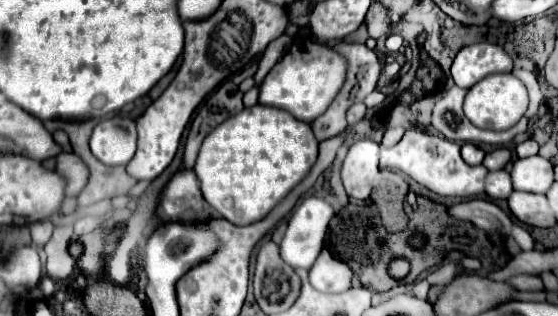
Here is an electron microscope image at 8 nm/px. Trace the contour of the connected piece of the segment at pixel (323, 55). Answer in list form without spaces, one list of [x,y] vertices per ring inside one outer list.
[[[295,39],[289,51],[275,63],[275,67],[265,75],[263,83],[259,85],[259,103],[285,109],[299,121],[311,123],[325,109],[341,91],[347,75],[347,61],[335,49],[317,43],[313,39]]]

